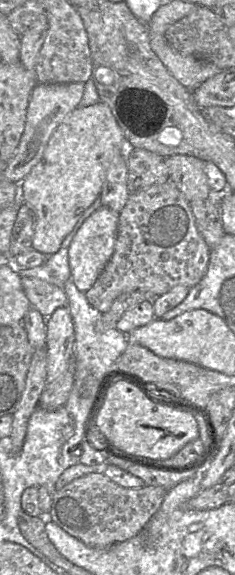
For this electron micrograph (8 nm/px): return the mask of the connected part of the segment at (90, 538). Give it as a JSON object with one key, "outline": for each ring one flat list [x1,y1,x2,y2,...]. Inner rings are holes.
{"outline":[[101,473,77,478,56,491,47,519,95,549,107,549,137,536,159,510,166,490,159,486,122,487]]}

